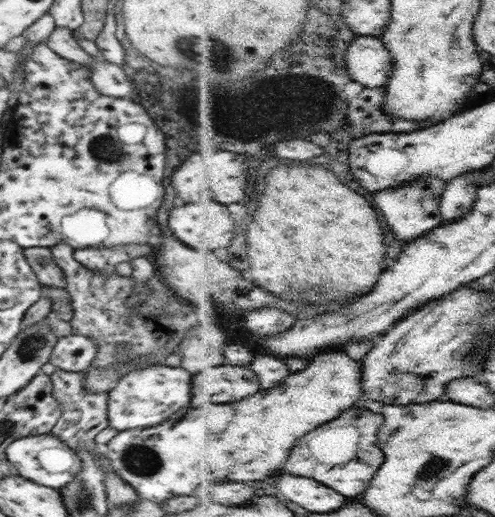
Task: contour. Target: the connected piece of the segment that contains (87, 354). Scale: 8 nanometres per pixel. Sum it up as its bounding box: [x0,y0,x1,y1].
[51,335,97,372]

